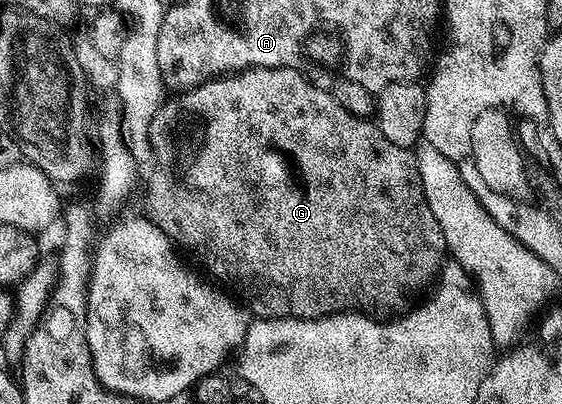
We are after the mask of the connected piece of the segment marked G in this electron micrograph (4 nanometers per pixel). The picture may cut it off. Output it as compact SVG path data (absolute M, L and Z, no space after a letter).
M248 68L245 72L237 72L229 76L207 80L201 86L191 88L190 91L182 93L178 98L171 98L175 100L168 99L163 107L157 110L157 114L149 126L149 138L151 139L153 149L153 167L150 169L150 171L152 170L151 181L147 184L146 215L180 249L188 248L216 276L214 279L220 285L228 284L228 286L223 286L230 289L236 297L241 298L242 303L256 317L264 320L319 320L322 316L334 316L340 312L358 312L383 322L388 318L406 316L412 308L416 307L428 295L429 289L438 281L439 274L443 271L443 265L449 256L445 234L441 234L441 226L437 222L437 218L433 218L433 210L429 210L429 206L425 202L425 190L421 186L421 174L417 170L417 158L415 157L414 151L389 142L389 138L385 138L385 134L381 134L378 123L361 116L349 114L349 110L345 110L345 106L337 103L334 95L328 89L326 92L323 88L326 87L312 82L303 73L292 68Z

